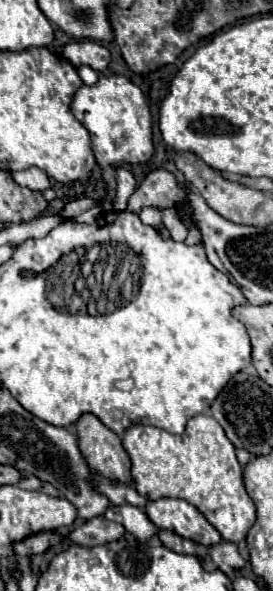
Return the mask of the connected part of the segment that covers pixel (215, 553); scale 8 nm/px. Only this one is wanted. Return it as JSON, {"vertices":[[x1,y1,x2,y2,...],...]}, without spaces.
{"vertices":[[222,541,214,547,210,547,210,561,204,561,204,567,210,571,214,567,218,567,220,571,226,571,226,575,232,575,232,571,236,569,242,569,244,567,244,559,242,555,238,553,236,545,234,543,228,543,228,541]]}

